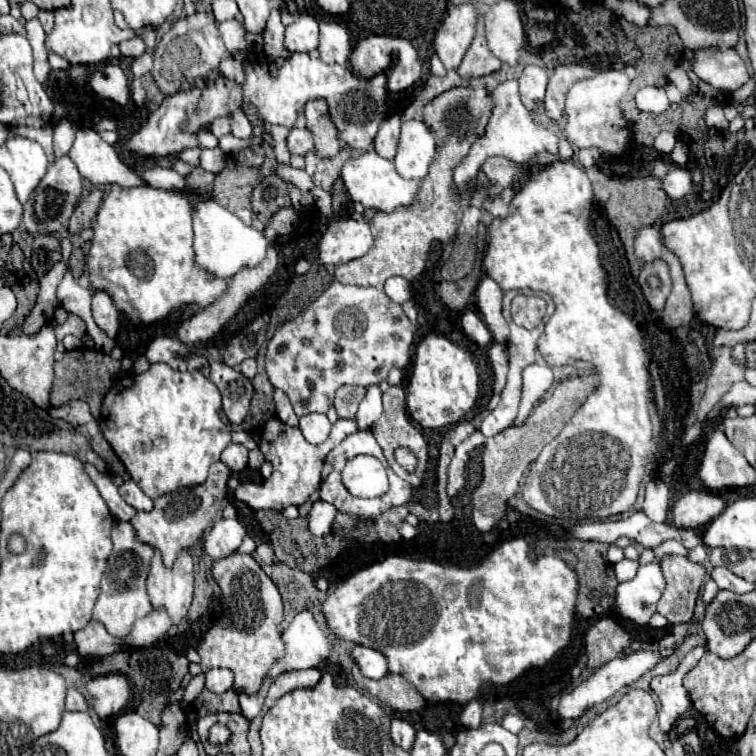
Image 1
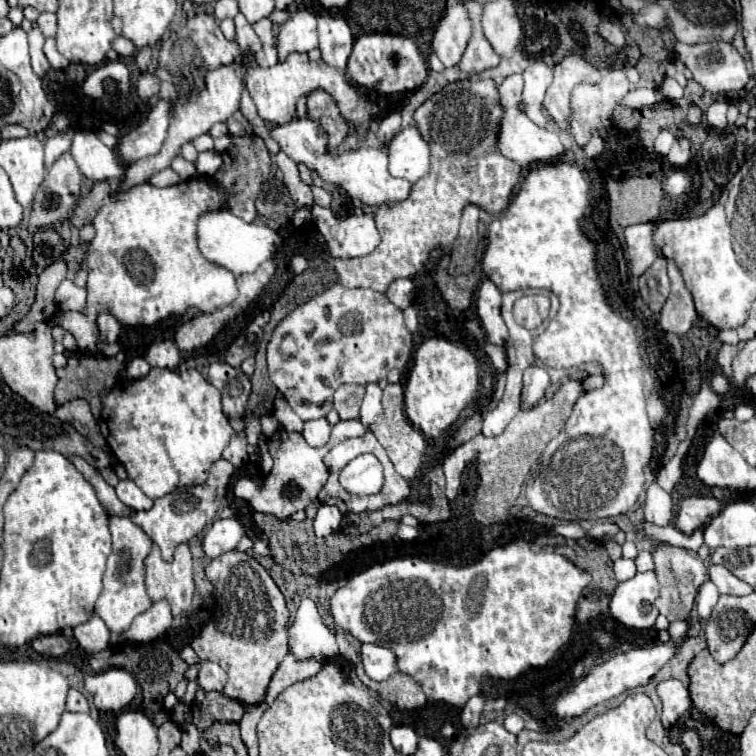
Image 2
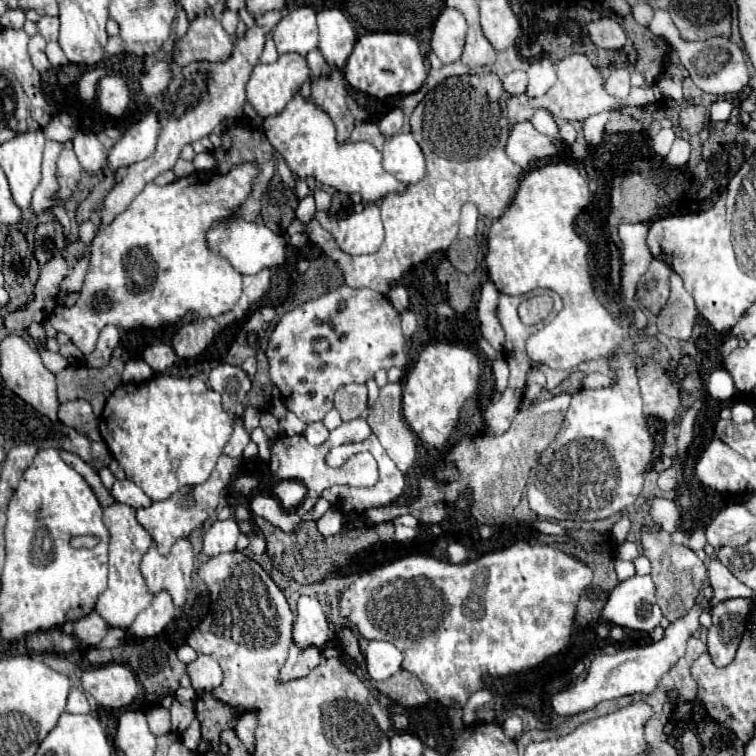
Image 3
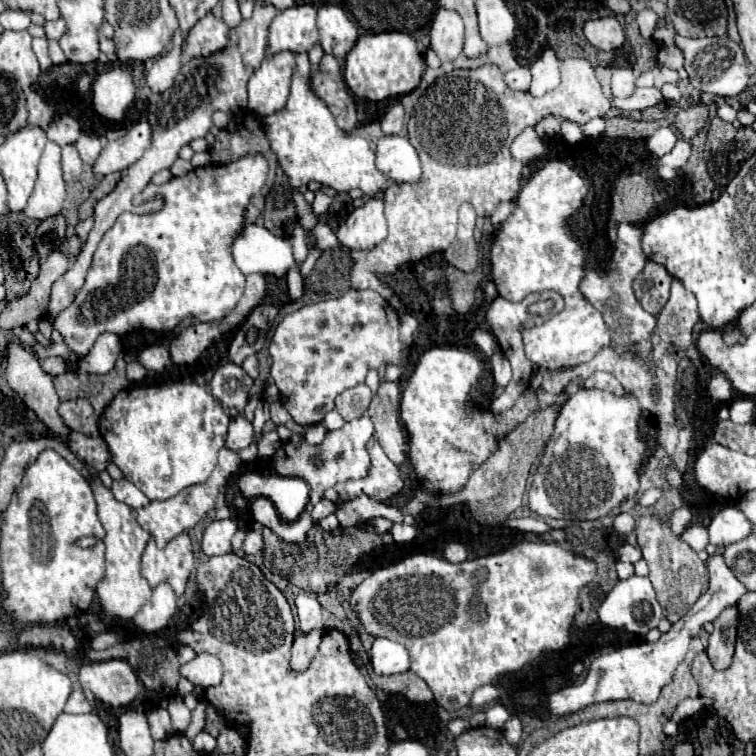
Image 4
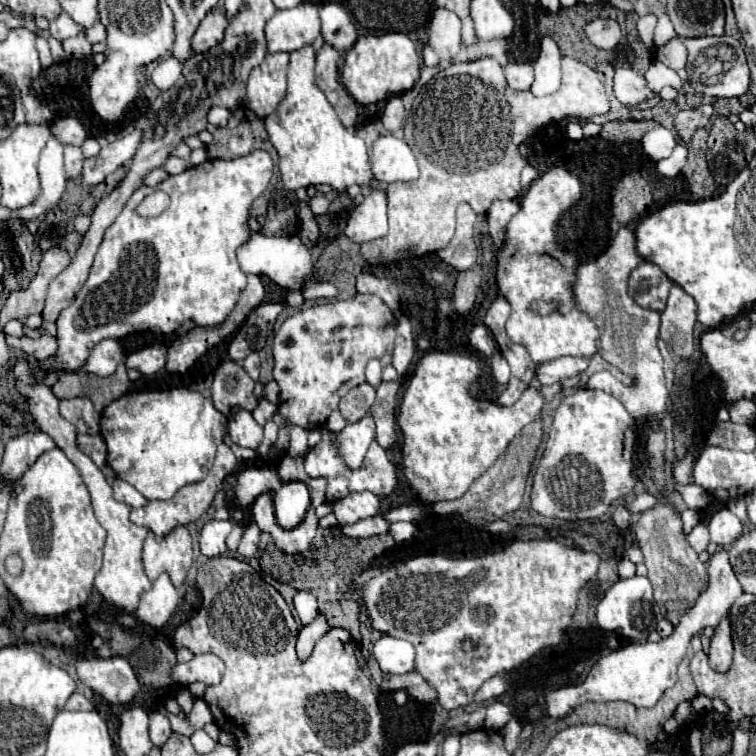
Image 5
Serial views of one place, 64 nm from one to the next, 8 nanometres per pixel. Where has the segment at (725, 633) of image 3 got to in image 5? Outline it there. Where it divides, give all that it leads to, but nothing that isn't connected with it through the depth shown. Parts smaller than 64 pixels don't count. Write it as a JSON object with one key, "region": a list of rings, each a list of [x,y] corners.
{"region":[[[728,618],[720,622],[720,626],[712,636],[708,660],[710,660],[710,668],[716,672],[728,672],[732,666],[732,638],[730,638]]]}

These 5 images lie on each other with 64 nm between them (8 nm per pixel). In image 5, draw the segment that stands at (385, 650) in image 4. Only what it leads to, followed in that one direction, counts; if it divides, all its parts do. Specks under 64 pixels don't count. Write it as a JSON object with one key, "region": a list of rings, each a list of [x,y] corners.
{"region":[[[386,634],[374,644],[374,656],[384,672],[406,674],[414,670],[416,650],[412,642]]]}

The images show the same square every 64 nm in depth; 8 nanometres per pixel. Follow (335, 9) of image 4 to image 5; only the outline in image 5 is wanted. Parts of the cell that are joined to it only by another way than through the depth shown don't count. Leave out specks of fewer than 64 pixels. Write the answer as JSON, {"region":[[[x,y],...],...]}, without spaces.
{"region":[[[326,4],[320,8],[320,20],[322,20],[322,36],[324,42],[332,44],[334,48],[340,48],[340,52],[346,52],[356,42],[356,24],[350,18],[350,14],[340,4]]]}

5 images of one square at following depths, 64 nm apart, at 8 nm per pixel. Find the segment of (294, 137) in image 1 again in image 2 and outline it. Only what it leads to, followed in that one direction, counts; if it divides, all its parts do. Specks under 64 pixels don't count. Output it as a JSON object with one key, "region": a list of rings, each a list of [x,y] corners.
{"region":[[[294,116],[286,124],[272,124],[270,126],[270,136],[280,144],[280,150],[288,154],[296,164],[306,164],[310,170],[318,172],[318,176],[330,184],[336,184],[344,188],[352,198],[360,198],[362,204],[370,206],[380,206],[384,202],[398,202],[408,198],[412,184],[408,180],[394,178],[388,172],[388,156],[386,152],[378,148],[356,148],[356,150],[346,150],[342,154],[334,154],[328,150],[328,134],[320,130],[320,122],[312,118],[298,118]]]}

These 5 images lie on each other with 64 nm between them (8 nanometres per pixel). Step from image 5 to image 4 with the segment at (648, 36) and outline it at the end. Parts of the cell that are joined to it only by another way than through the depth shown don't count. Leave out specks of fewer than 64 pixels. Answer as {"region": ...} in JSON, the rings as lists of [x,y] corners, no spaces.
{"region":[[[642,10],[642,12],[638,12],[636,22],[638,22],[638,26],[640,26],[640,34],[642,34],[644,38],[650,38],[652,32],[654,32],[654,28],[656,28],[658,16],[656,16],[654,10]]]}

